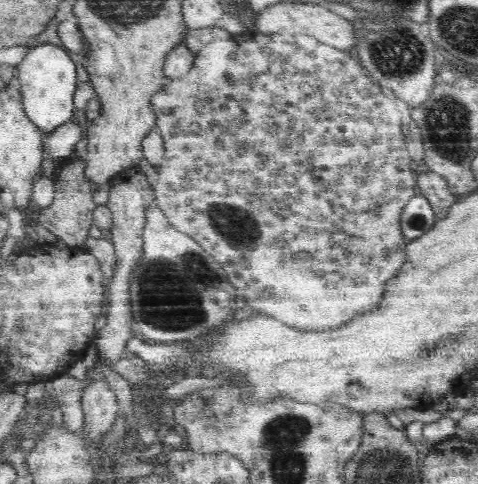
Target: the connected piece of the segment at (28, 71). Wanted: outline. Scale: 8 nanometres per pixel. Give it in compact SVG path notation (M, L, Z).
M48 43L31 45L16 70L25 113L46 136L68 120L74 120L76 110L72 100L80 81L77 66L65 49Z

